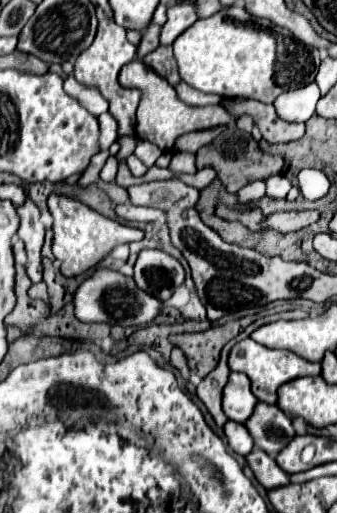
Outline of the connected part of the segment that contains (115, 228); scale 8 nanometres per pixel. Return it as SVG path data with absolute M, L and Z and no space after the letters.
M59 194L49 196L49 212L53 216L53 254L61 260L61 272L65 276L77 276L87 268L101 262L117 244L129 244L143 238L139 228L123 226L111 218L105 218L97 210L83 206L83 202Z

